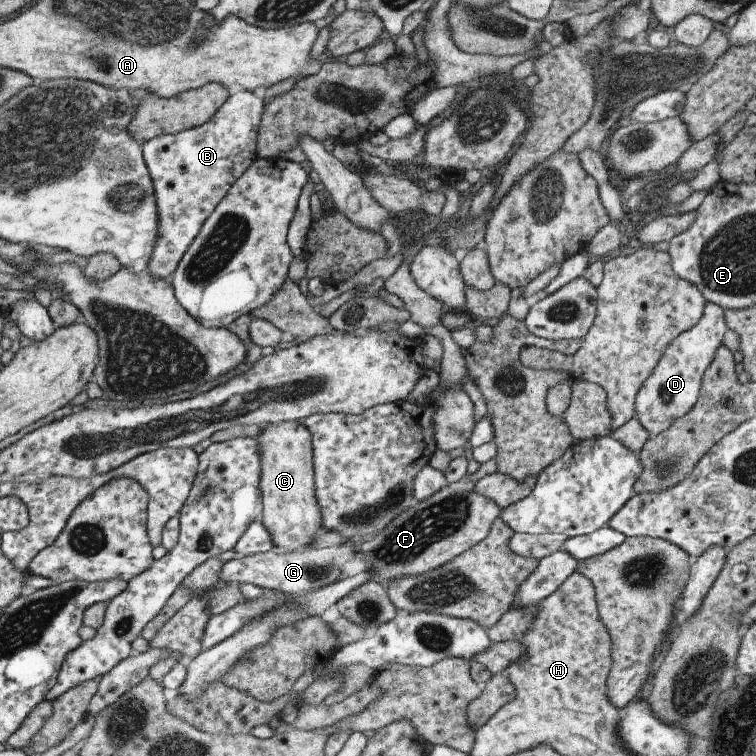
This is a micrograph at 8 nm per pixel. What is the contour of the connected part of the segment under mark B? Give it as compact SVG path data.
M244 90L229 95L208 122L178 134L160 135L141 143L159 214L158 238L148 260L147 273L152 278L171 278L204 222L228 194L232 184L258 158L256 141L263 106L262 99Z

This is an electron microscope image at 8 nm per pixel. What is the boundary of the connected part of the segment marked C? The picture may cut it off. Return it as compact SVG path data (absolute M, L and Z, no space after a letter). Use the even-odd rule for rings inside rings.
M302 420L262 425L260 444L261 522L272 536L275 549L292 552L306 549L322 530L322 514L314 490L313 450L310 430Z

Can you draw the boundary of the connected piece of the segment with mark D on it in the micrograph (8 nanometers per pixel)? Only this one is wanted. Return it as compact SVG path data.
M707 302L700 322L668 345L652 374L640 386L640 392L635 400L635 416L640 426L643 426L650 436L664 432L677 418L688 414L698 402L704 372L712 364L727 329L724 309Z

